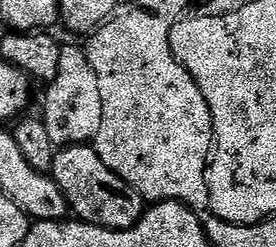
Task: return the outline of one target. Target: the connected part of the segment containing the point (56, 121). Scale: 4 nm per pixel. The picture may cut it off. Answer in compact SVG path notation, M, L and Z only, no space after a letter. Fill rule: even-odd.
M61 44L59 70L46 88L49 89L45 92L43 119L51 142L58 146L93 142L103 123L103 101L99 94L99 81L81 44Z

